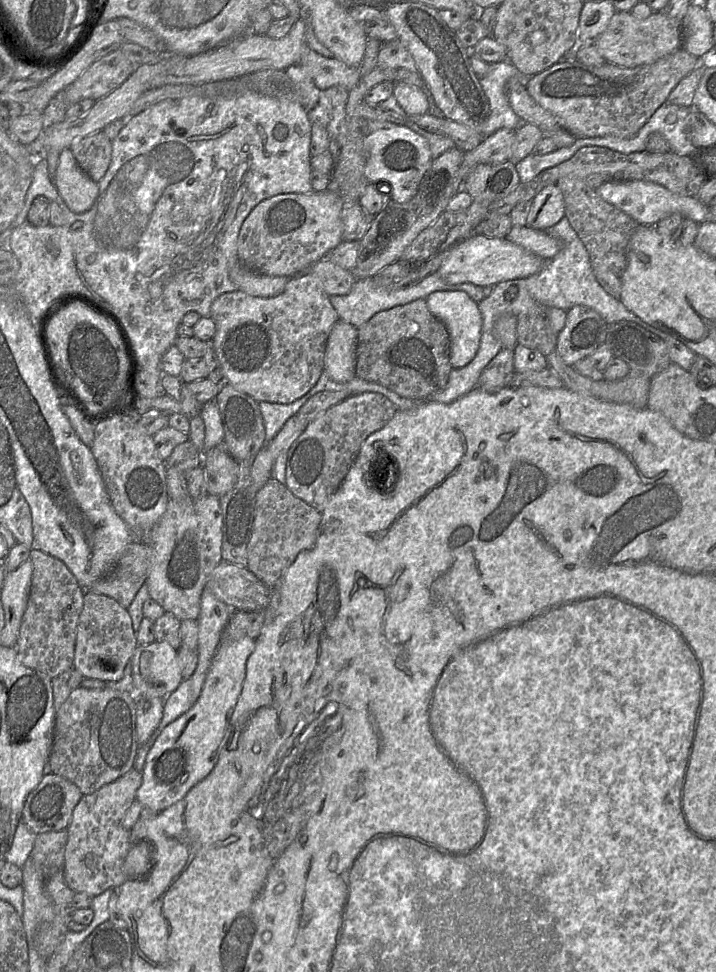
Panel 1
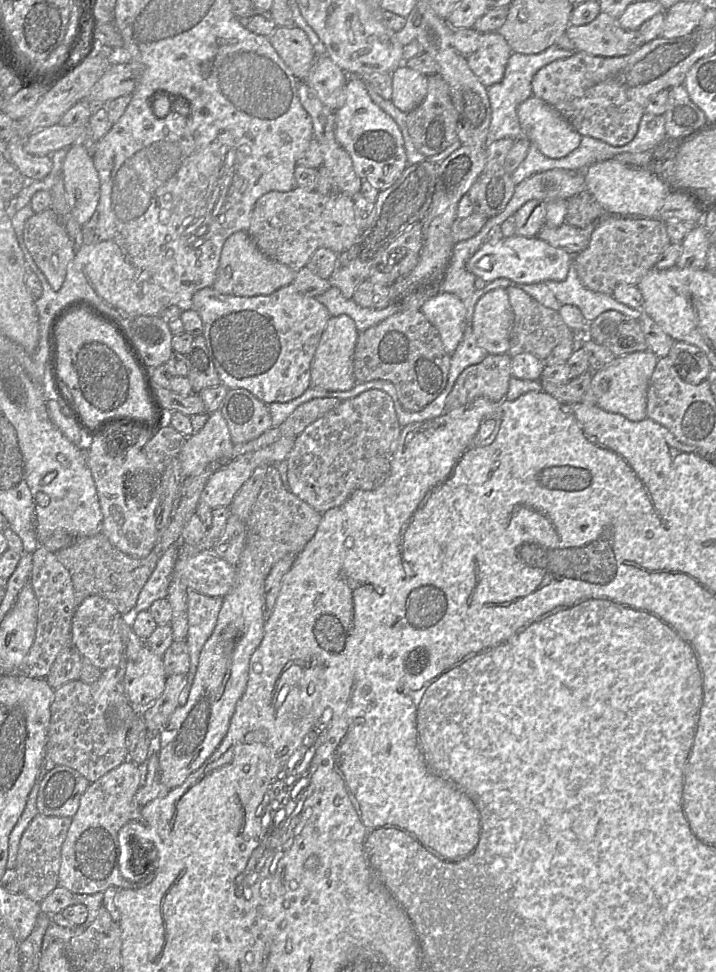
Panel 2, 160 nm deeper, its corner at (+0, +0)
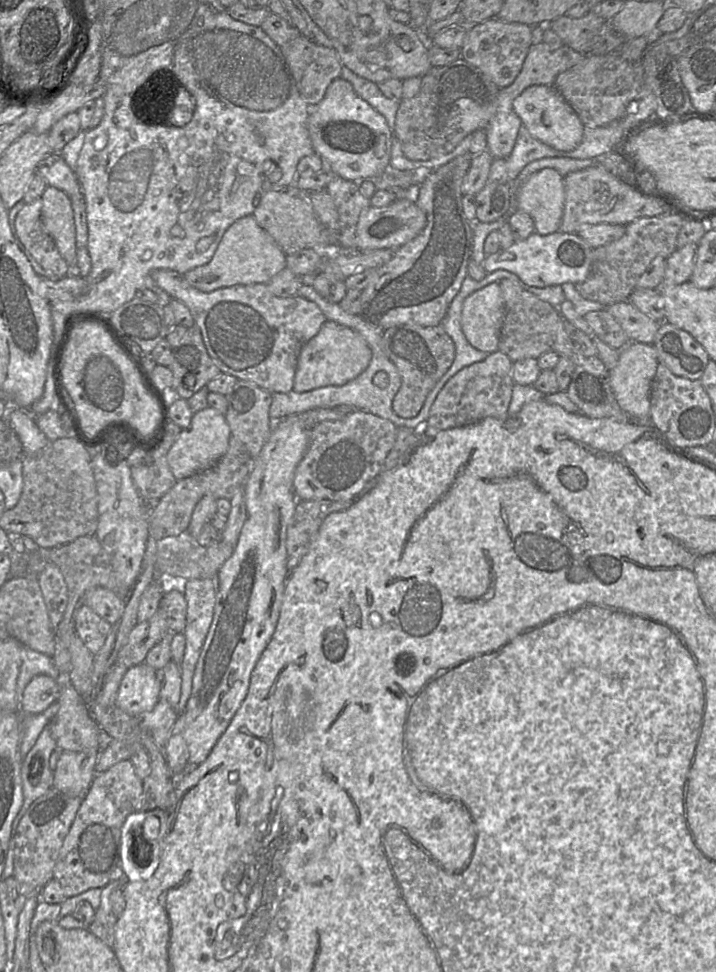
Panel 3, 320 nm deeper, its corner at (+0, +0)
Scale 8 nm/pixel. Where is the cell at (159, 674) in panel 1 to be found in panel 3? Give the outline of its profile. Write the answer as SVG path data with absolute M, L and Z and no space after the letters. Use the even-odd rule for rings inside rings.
M146 662L128 668L120 684L116 706L136 717L151 711L160 699L156 671Z

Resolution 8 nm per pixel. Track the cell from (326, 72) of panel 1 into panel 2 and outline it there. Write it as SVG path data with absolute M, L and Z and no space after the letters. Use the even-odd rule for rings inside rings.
M278 26L269 36L269 40L292 74L306 83L318 56L306 33L298 27Z

